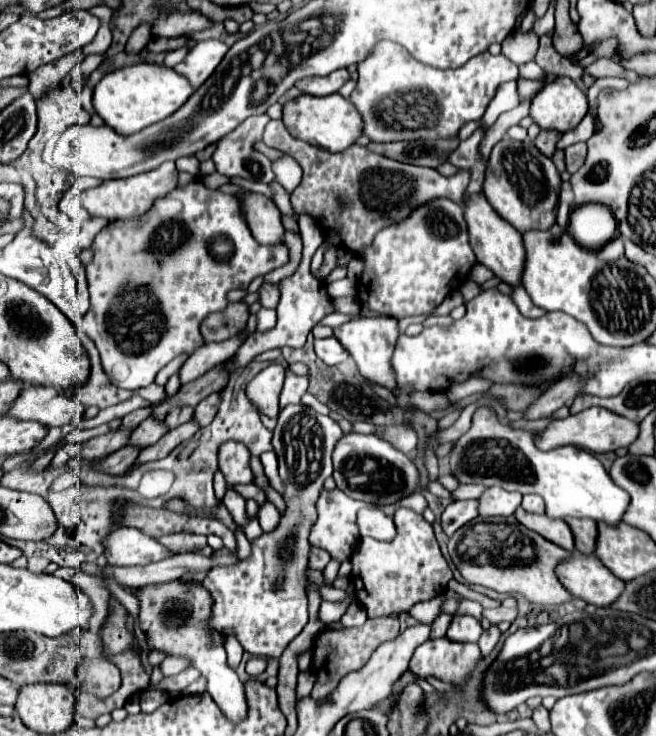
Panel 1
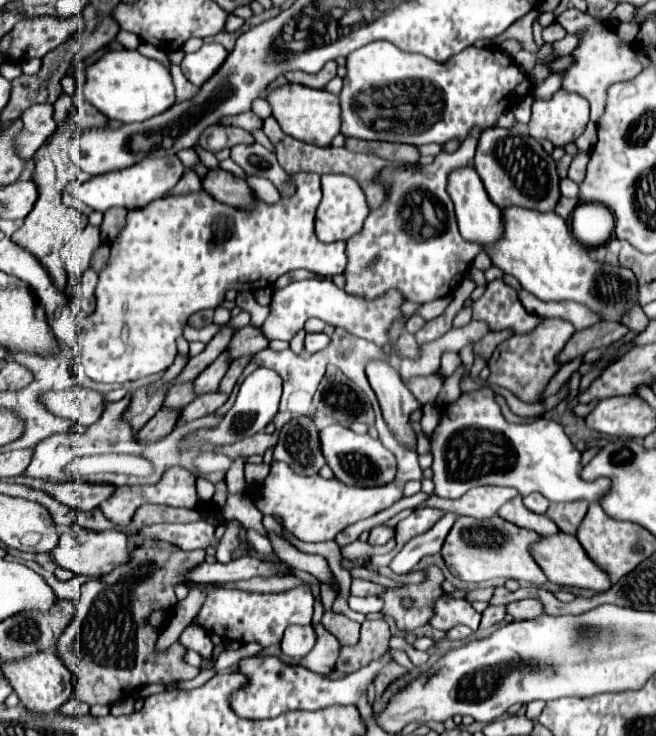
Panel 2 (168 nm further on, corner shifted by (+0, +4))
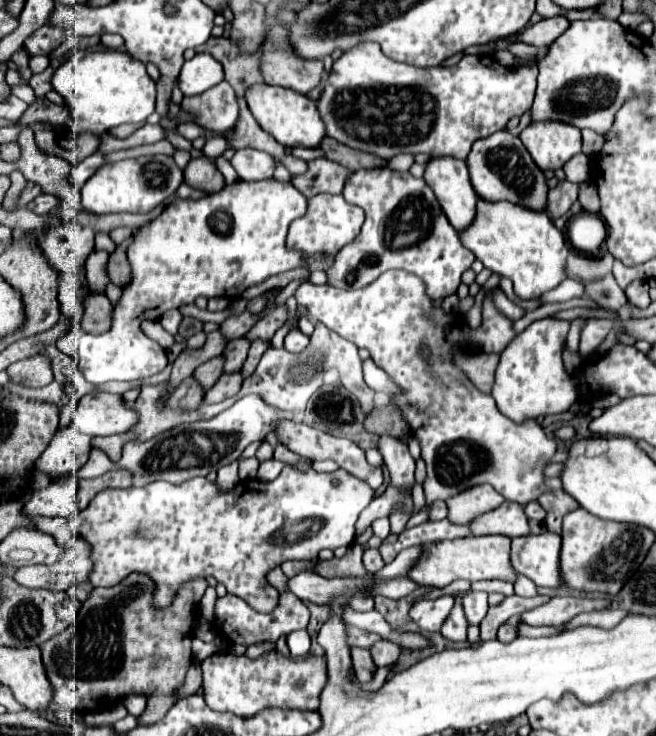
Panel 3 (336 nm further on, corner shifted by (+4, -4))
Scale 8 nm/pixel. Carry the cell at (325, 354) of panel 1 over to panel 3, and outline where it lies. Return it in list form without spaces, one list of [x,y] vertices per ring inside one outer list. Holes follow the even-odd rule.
[[[300,330],[290,332],[290,334],[284,338],[284,348],[286,348],[288,352],[294,352],[294,354],[302,352],[308,344],[310,344],[310,338],[308,338],[306,334],[302,334]]]

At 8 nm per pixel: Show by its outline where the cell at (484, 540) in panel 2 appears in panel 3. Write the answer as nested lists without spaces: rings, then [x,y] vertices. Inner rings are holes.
[[[466,536],[456,540],[442,540],[424,544],[424,552],[416,566],[410,570],[416,584],[444,588],[454,580],[506,580],[516,582],[518,572],[510,564],[510,538],[508,536]]]

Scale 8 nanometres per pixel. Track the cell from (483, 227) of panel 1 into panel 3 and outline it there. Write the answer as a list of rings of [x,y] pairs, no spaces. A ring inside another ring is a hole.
[[[432,158],[426,166],[424,180],[434,190],[454,230],[466,230],[474,222],[478,204],[478,194],[470,184],[466,162],[456,158]]]

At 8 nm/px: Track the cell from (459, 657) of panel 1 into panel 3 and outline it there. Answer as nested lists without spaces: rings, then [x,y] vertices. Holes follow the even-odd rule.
[[[462,596],[456,598],[456,606],[454,610],[450,612],[450,618],[446,618],[444,626],[442,626],[442,636],[452,640],[452,642],[466,642],[466,618],[464,618],[464,612],[462,612]]]

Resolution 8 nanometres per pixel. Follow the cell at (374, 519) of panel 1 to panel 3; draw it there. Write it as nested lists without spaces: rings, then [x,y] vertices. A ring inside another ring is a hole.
[[[366,548],[362,560],[364,560],[364,566],[366,566],[366,570],[368,570],[370,574],[378,572],[378,570],[384,566],[384,560],[382,560],[378,548]]]

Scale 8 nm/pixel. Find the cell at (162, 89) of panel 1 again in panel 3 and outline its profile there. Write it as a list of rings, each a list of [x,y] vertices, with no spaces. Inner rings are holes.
[[[105,49],[77,60],[70,56],[54,72],[52,86],[64,96],[78,132],[88,130],[104,134],[120,124],[142,126],[156,110],[156,82],[148,76],[146,66],[122,50]]]

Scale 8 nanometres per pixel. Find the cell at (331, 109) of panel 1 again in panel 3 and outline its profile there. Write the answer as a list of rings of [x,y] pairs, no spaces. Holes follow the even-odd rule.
[[[256,84],[246,92],[246,102],[248,102],[248,108],[254,114],[256,122],[266,132],[270,132],[282,146],[318,148],[318,144],[326,138],[326,126],[318,112],[318,106],[314,100],[310,100],[304,94],[298,94],[294,90],[280,88],[280,86]]]

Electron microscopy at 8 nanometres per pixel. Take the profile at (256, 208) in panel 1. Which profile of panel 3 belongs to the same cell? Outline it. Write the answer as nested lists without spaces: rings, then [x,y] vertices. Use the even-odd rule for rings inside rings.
[[[194,158],[184,170],[184,182],[204,194],[216,194],[224,188],[224,176],[208,158]]]

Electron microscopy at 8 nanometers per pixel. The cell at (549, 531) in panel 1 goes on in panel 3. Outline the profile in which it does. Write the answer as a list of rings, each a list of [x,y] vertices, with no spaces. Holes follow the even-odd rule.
[[[504,502],[490,514],[484,514],[482,518],[474,520],[474,526],[470,528],[472,534],[506,534],[510,538],[526,536],[530,534],[530,524],[524,514],[524,508],[516,502]]]

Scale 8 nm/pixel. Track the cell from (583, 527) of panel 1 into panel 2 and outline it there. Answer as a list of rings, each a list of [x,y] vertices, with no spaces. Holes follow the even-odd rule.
[[[566,502],[566,504],[550,504],[548,518],[558,524],[558,528],[566,534],[576,534],[578,524],[588,512],[588,502]]]

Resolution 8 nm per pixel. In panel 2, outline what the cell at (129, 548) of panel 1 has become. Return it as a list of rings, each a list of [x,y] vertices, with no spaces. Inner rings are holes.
[[[74,522],[70,526],[70,532],[60,534],[60,544],[50,552],[52,562],[64,570],[70,570],[72,574],[84,574],[84,576],[104,576],[108,572],[112,572],[116,566],[126,564],[130,550],[128,550],[128,538],[118,532],[118,530],[86,530],[84,526],[78,526],[78,522]]]

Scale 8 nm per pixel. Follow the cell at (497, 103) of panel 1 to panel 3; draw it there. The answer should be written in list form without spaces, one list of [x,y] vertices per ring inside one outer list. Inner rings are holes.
[[[390,168],[358,170],[346,180],[342,194],[346,202],[364,208],[366,222],[358,238],[336,254],[334,266],[326,272],[330,286],[342,290],[364,288],[382,272],[400,268],[426,284],[430,300],[442,300],[458,290],[462,272],[470,268],[476,256],[464,248],[424,178]]]

